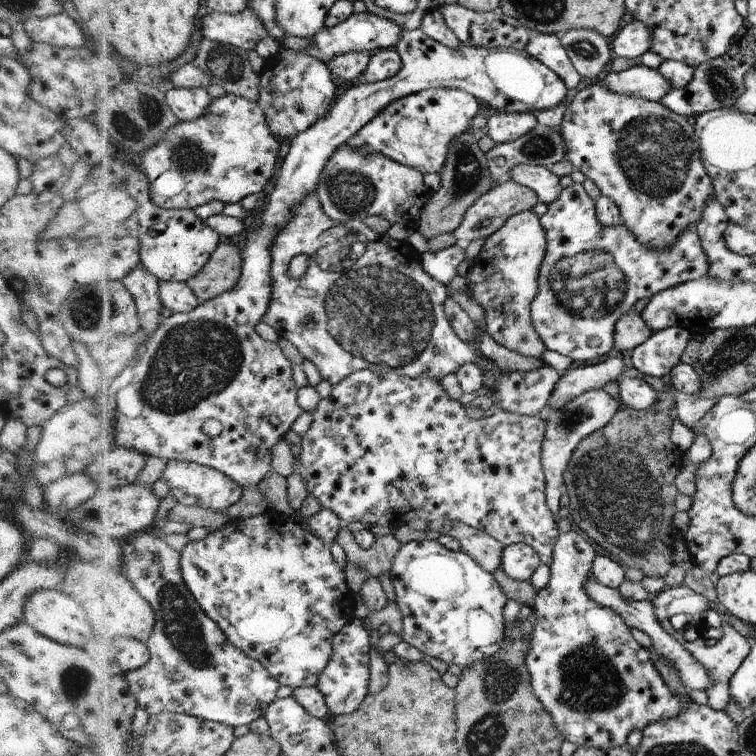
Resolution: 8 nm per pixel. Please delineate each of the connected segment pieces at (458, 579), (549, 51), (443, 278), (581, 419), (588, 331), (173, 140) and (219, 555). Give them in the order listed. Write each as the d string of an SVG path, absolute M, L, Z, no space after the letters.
M411 541L401 545L394 557L390 576L395 588L395 602L403 618L402 639L429 658L456 664L462 669L474 662L490 659L504 646L504 606L509 599L491 572L461 550L452 552L436 541Z
M544 33L533 34L525 51L532 55L532 58L543 62L550 70L556 71L568 89L576 89L584 84L556 36Z
M457 243L438 252L421 254L424 270L438 282L448 285L457 275L457 268L465 260L464 244Z
M604 389L588 390L558 410L552 410L551 405L546 405L540 412L539 417L546 422L546 434L544 434L541 452L542 468L546 478L546 504L555 518L561 507L560 496L564 493L564 470L570 462L574 448L582 438L604 428L614 418L620 405L620 400L612 398Z
M580 183L562 189L560 198L547 204L544 226L548 226L548 258L540 266L540 294L531 304L531 319L540 330L540 338L548 342L548 350L554 350L572 358L574 362L590 362L614 353L615 329L619 319L633 310L638 300L654 297L655 294L680 286L685 282L698 280L708 273L708 257L704 254L697 226L688 226L674 244L666 247L666 252L648 250L634 238L627 226L604 226L596 218L595 202Z
M228 94L215 99L208 112L198 120L180 122L170 128L160 144L146 150L137 160L150 179L154 202L162 208L197 210L214 200L236 204L252 194L264 192L272 182L282 150L280 140L274 135L260 103L238 94Z
M273 508L247 519L231 520L205 539L191 541L182 552L187 585L210 618L220 623L232 644L263 662L284 686L319 686L334 656L336 637L354 620L356 604L356 596L348 596L346 570L336 562L331 544L306 530L293 514Z

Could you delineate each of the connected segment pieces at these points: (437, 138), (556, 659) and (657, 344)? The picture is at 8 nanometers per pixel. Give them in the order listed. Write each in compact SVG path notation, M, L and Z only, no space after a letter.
M433 88L410 94L392 102L374 120L360 129L350 141L350 148L363 156L384 154L396 162L419 170L422 174L440 172L447 162L448 146L454 138L470 128L480 106L474 96L455 88Z
M573 529L570 532L559 534L554 543L552 564L549 568L551 575L547 585L540 589L535 596L533 610L536 619L532 631L532 650L527 654L527 668L532 670L531 686L540 694L540 702L555 719L555 726L563 732L564 738L576 746L614 748L626 743L626 738L632 730L645 730L646 726L676 718L690 706L691 698L674 694L658 670L651 651L640 646L639 641L631 632L631 627L616 614L615 610L600 606L592 600L584 584L592 577L592 562L596 552L594 546L585 540L581 534Z
M671 326L655 332L632 350L633 366L644 376L663 378L680 363L692 332L681 326Z

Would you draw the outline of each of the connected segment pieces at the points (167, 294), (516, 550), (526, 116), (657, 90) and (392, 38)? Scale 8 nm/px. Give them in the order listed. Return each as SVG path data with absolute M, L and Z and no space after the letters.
M161 282L160 292L164 306L173 313L194 312L200 302L195 290L186 282Z
M511 544L503 550L502 572L518 582L530 581L530 576L541 564L539 554L532 546Z
M490 111L488 115L488 135L495 144L512 142L536 128L536 115L531 112L507 113Z
M636 65L621 72L611 71L598 81L614 94L659 101L673 89L672 84L657 69Z
M368 11L354 13L346 22L332 28L328 26L324 28L312 39L310 46L300 50L300 52L329 64L330 61L342 56L342 54L348 54L348 52L371 54L377 50L395 49L398 40L400 40L400 32L402 32L402 26L398 26L394 20L388 20L384 16L378 16L378 14L372 14Z

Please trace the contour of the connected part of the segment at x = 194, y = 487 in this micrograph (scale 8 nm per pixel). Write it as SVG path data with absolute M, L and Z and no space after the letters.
M171 460L163 479L172 486L171 494L186 506L226 512L227 508L240 502L244 496L244 487L228 474L224 474L224 471L197 462Z

